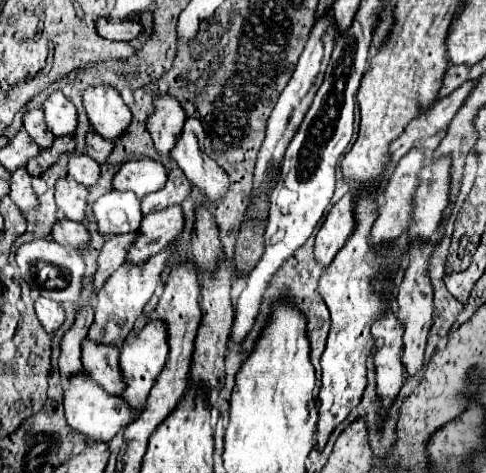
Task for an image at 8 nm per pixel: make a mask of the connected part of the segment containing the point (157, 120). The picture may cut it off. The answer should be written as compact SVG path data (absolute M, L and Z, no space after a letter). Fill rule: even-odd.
M167 94L153 96L153 112L147 118L147 130L151 132L155 150L161 156L169 156L175 136L179 136L179 128L183 128L183 120L185 112L177 98Z

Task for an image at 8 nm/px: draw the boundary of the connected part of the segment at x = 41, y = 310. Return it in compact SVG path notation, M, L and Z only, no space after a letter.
M43 296L35 300L35 312L37 312L37 318L39 318L41 326L43 326L49 334L55 332L55 330L63 324L63 320L65 320L63 308L61 308L57 302L53 302L53 300L49 300L49 298L43 298Z

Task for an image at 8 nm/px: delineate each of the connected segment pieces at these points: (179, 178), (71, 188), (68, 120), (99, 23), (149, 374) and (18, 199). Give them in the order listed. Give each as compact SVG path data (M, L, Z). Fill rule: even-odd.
M171 168L165 188L141 198L141 212L149 214L173 204L181 204L189 196L189 192L191 192L191 182L183 176L181 168Z
M57 180L55 184L55 202L65 218L83 222L85 220L85 206L87 206L89 190L75 180Z
M53 92L45 102L45 122L55 136L73 134L77 128L77 108L63 92Z
M97 18L95 20L95 30L99 36L107 38L107 40L125 40L131 42L135 36L139 36L141 26L133 20L123 20L123 18Z
M149 320L143 330L125 338L123 348L119 352L119 368L121 368L121 376L123 376L123 382L125 382L125 390L123 390L121 398L131 408L139 408L141 402L149 396L151 386L155 384L157 376L165 368L167 354L169 354L167 352L167 332L165 332L161 320Z
M17 168L15 172L11 172L11 192L9 192L9 196L21 212L39 206L39 198L31 188L31 176L27 174L25 168Z

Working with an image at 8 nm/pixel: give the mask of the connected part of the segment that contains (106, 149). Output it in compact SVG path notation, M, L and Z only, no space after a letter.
M89 130L89 132L87 132L85 142L87 142L87 154L91 154L99 164L103 164L103 162L107 160L107 156L111 154L111 150L113 150L113 146L115 146L111 140L101 138L95 130Z

